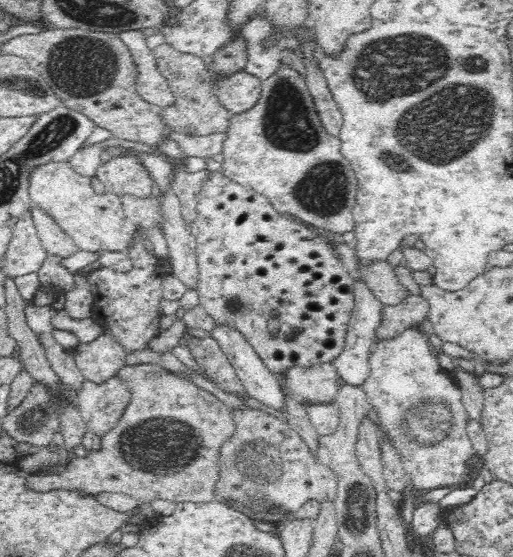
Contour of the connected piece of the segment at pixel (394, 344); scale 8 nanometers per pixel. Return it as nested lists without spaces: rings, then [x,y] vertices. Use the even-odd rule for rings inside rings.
[[[423,327],[406,328],[397,335],[380,338],[369,356],[369,377],[362,387],[368,404],[377,411],[380,425],[390,437],[394,449],[401,457],[409,484],[420,494],[431,489],[458,486],[468,470],[468,461],[476,452],[466,433],[469,415],[462,403],[462,392],[456,378],[440,367],[432,355],[432,347],[427,340]]]

